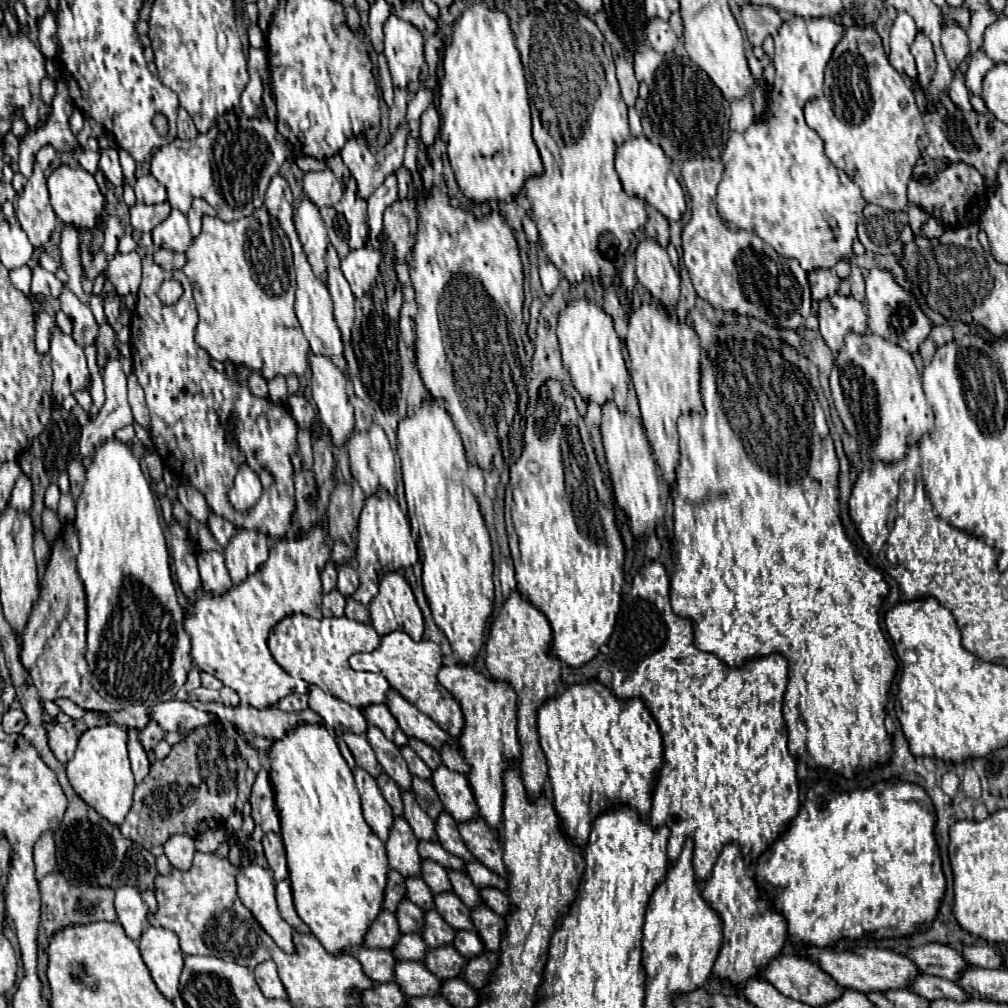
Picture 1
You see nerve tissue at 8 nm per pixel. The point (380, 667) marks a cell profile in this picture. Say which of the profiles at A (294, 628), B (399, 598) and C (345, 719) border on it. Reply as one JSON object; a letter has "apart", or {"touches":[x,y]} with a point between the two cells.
{"A":{"touches":[369,671]},"B":{"touches":[405,633]},"C":"apart"}

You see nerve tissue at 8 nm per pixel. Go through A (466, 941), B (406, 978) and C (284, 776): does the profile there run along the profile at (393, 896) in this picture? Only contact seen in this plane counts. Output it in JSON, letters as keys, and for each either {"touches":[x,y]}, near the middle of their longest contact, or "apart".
{"A":"apart","B":"apart","C":{"touches":[385,888]}}

